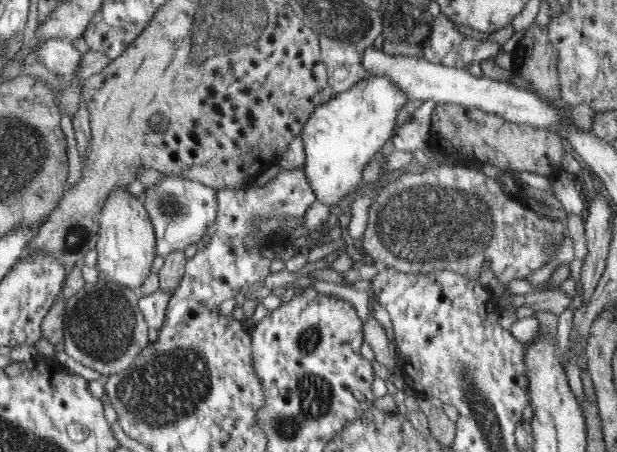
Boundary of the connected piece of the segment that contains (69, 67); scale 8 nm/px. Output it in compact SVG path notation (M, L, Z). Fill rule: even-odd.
M48 38L38 44L39 62L61 76L74 75L82 58L72 42L60 38Z

